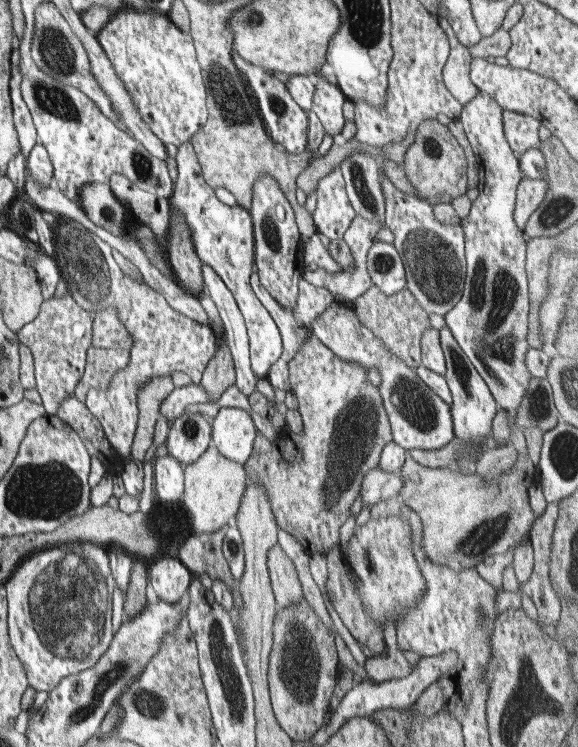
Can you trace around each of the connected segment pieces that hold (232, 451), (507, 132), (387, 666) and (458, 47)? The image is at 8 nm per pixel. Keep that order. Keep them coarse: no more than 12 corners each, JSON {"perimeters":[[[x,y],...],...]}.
{"perimeters":[[[220,408],[212,444],[244,466],[259,420],[240,408]],[[505,110],[504,136],[514,154],[541,148],[541,122]],[[393,621],[384,622],[383,656],[364,664],[374,683],[404,678],[412,670],[398,648]],[[446,26],[449,55],[443,82],[463,106],[479,89],[470,78],[473,56]]]}

